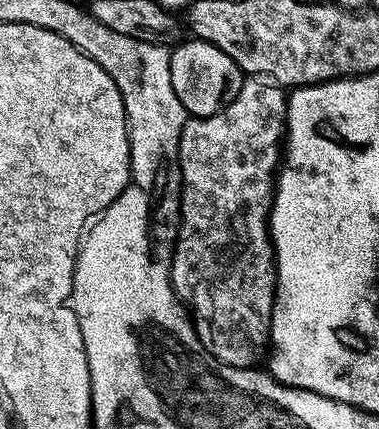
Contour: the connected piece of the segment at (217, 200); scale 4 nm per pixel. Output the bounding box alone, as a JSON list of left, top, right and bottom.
[170,76,286,369]

